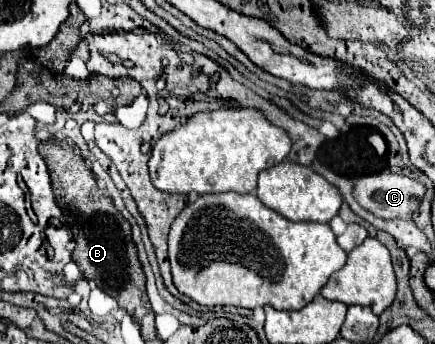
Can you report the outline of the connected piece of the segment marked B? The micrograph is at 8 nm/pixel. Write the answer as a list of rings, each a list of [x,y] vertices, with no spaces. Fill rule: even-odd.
[[[44,141],[38,145],[38,153],[44,157],[48,165],[54,193],[66,191],[64,197],[58,195],[58,205],[62,209],[64,223],[70,227],[74,235],[76,249],[72,253],[72,259],[76,261],[82,275],[88,281],[96,283],[96,287],[112,295],[118,301],[118,305],[126,309],[130,315],[140,305],[148,307],[148,297],[144,293],[144,273],[136,255],[136,245],[132,243],[130,223],[120,215],[112,199],[96,187],[92,171],[66,141]]]

